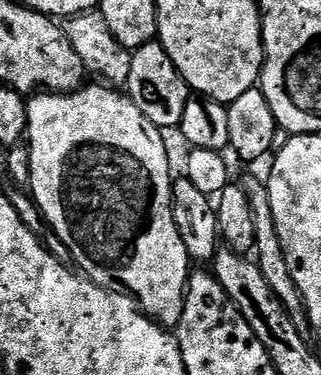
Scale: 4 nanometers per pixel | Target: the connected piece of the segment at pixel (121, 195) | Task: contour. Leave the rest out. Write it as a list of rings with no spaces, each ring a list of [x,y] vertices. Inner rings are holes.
[[[83,85],[77,91],[69,93],[38,93],[27,102],[28,109],[28,146],[30,151],[31,179],[28,186],[29,194],[34,196],[49,228],[54,231],[59,244],[70,250],[72,258],[78,262],[77,270],[96,285],[105,287],[115,293],[125,293],[135,304],[155,323],[161,323],[167,329],[177,328],[186,296],[186,282],[190,279],[192,260],[188,249],[184,249],[184,241],[180,241],[180,229],[176,229],[176,217],[172,217],[172,197],[174,186],[169,171],[168,155],[165,152],[164,140],[161,137],[161,127],[157,127],[140,109],[136,109],[129,94],[115,89],[110,85],[104,87],[89,87]]]

